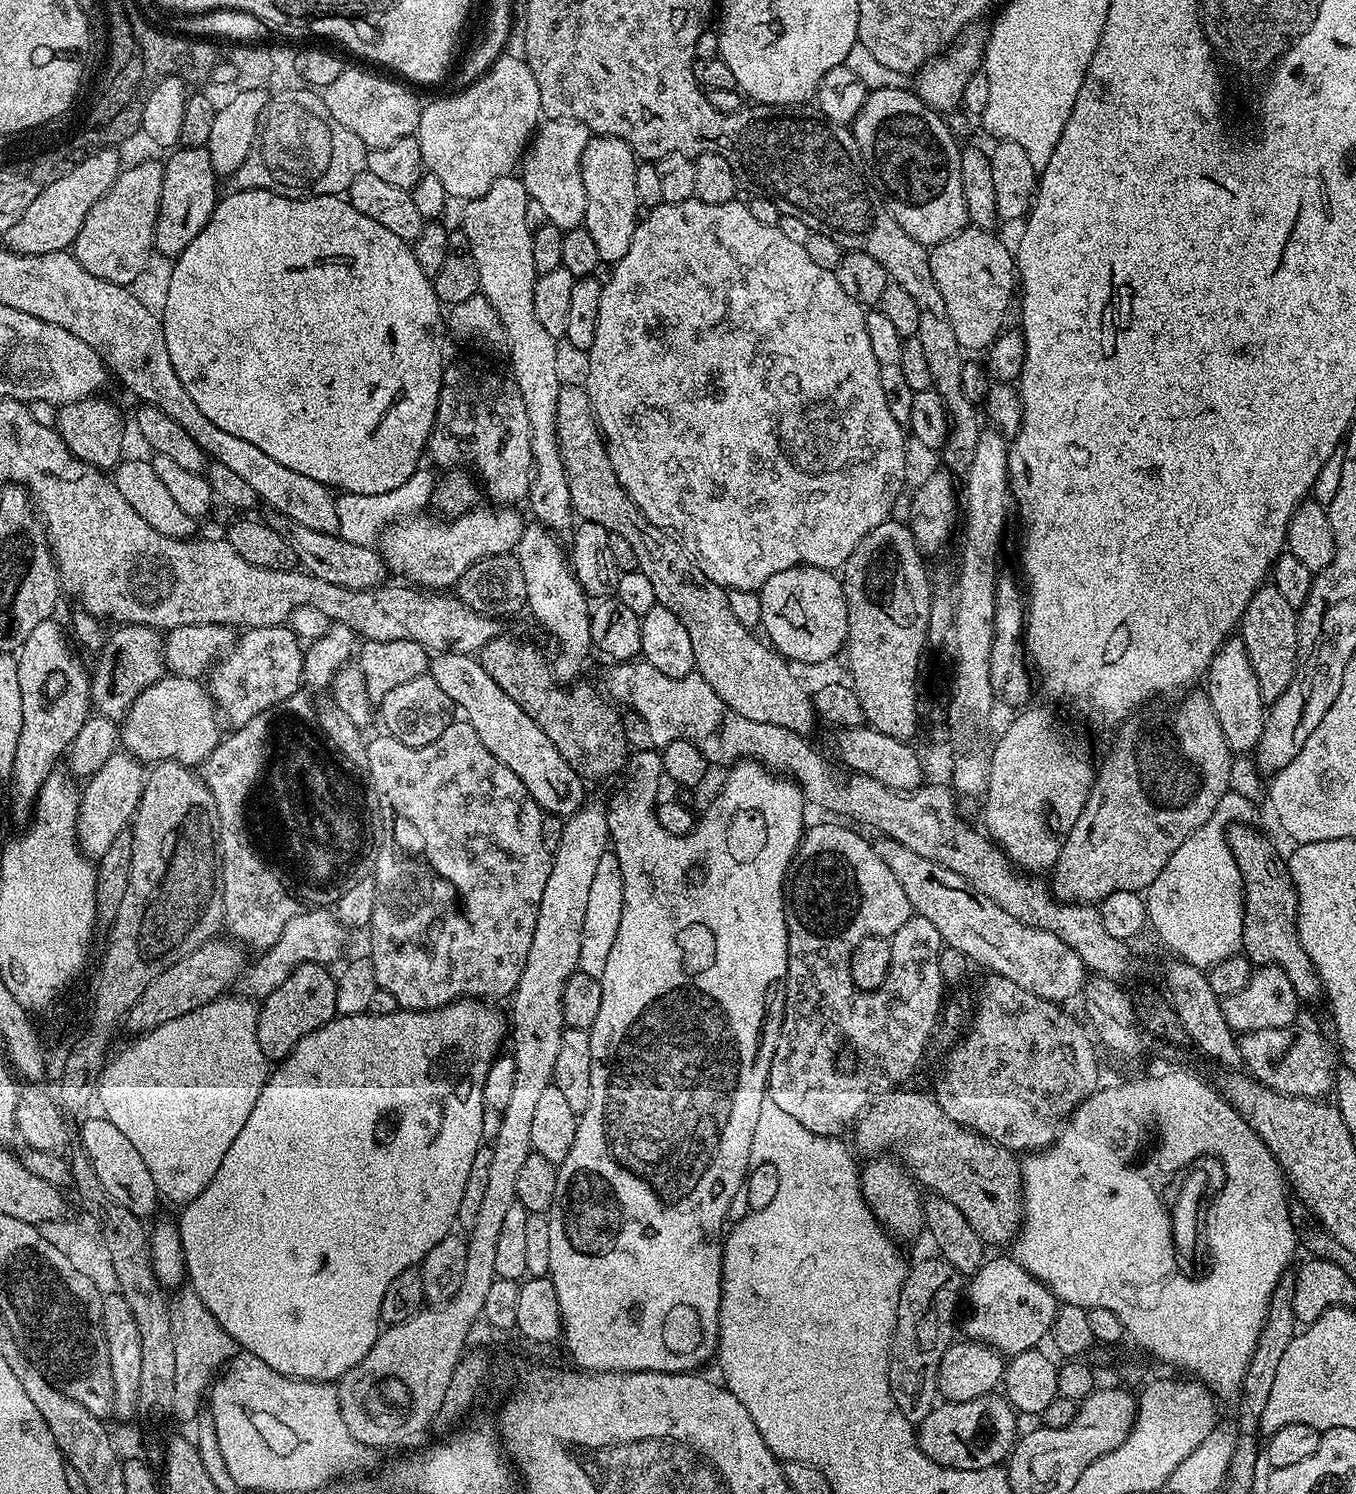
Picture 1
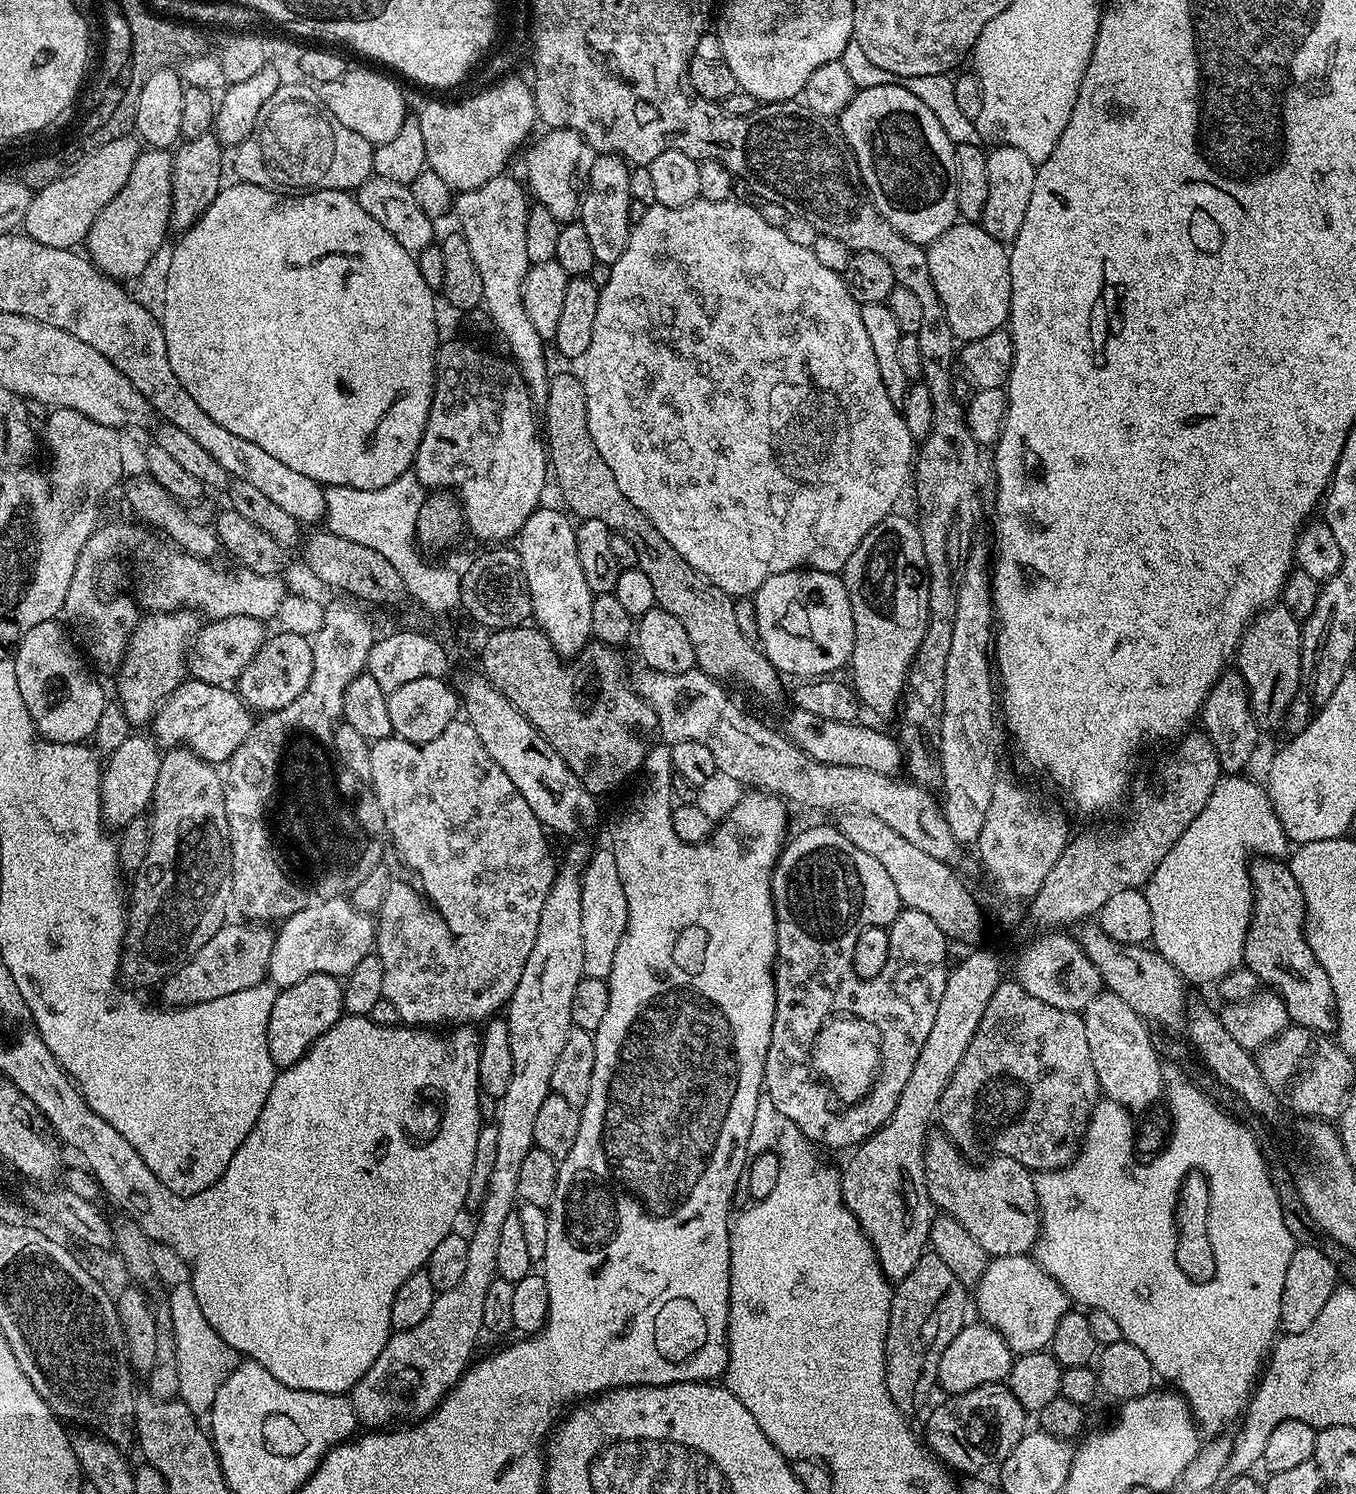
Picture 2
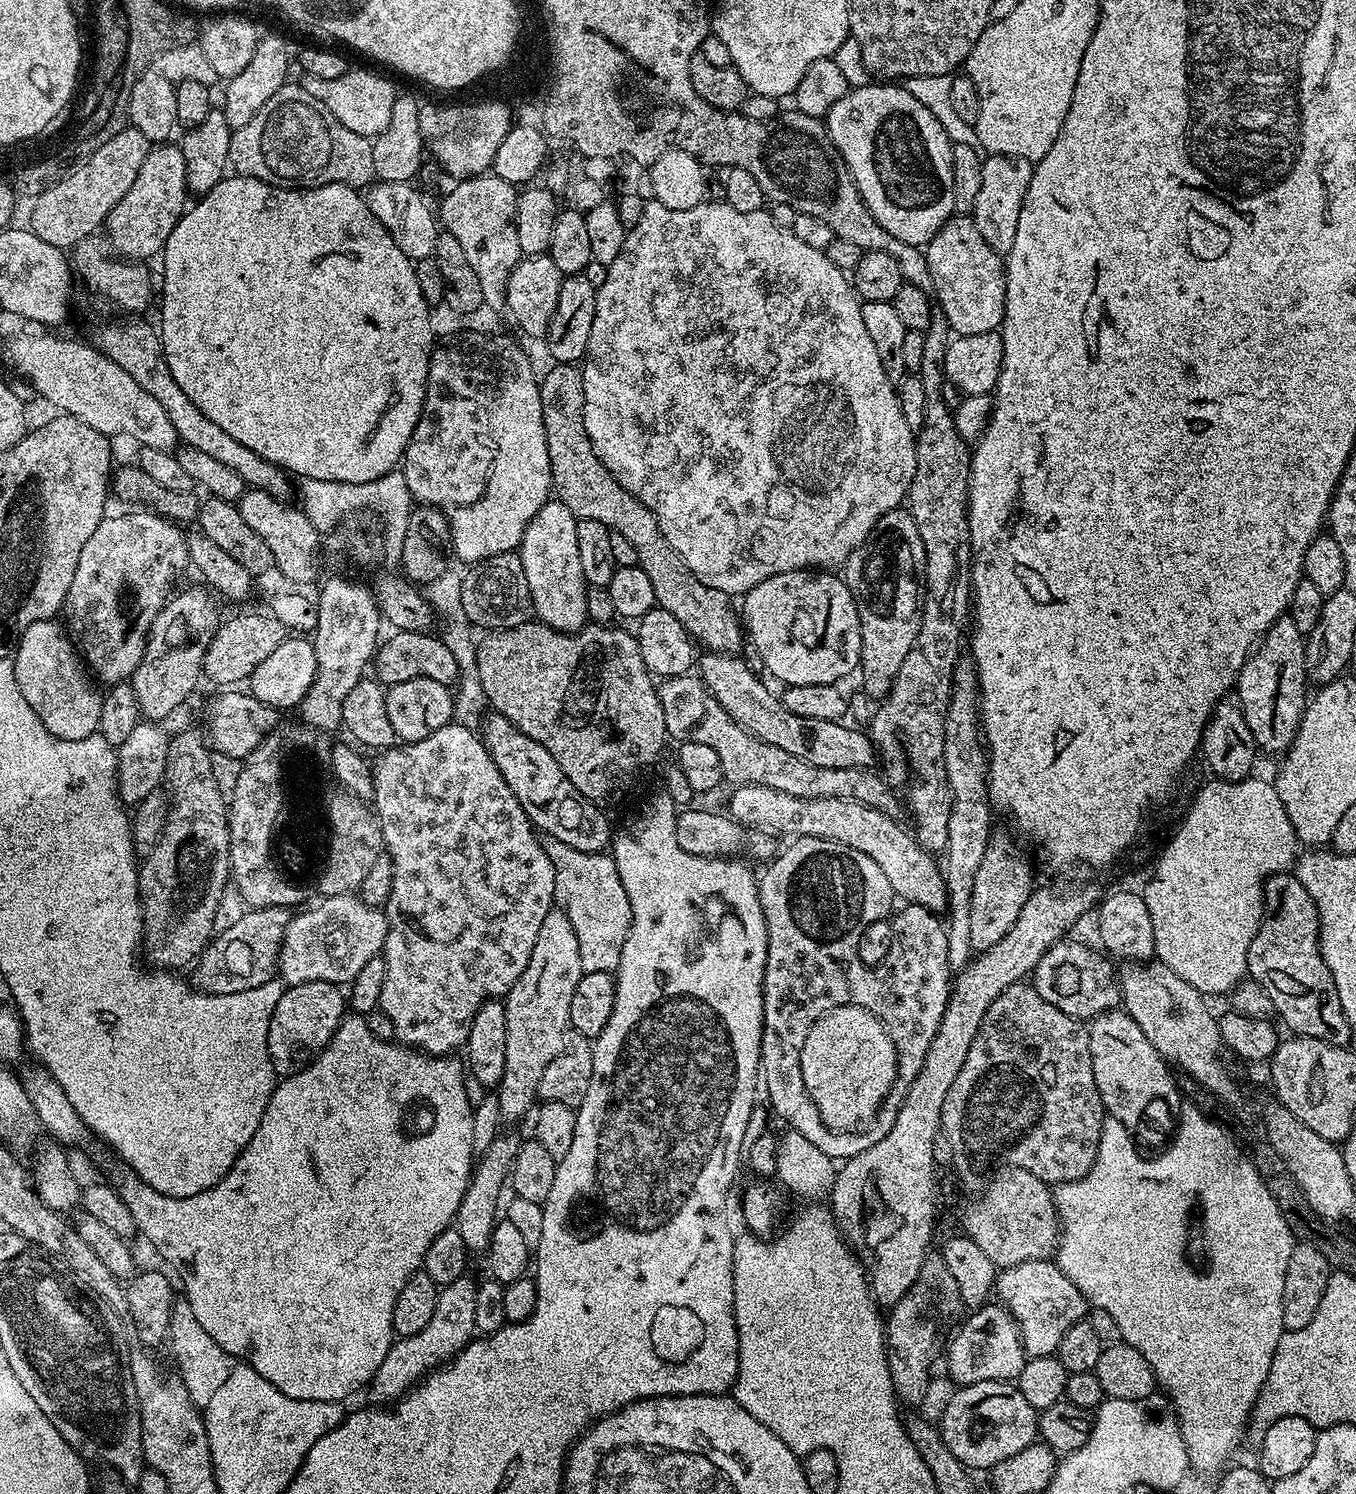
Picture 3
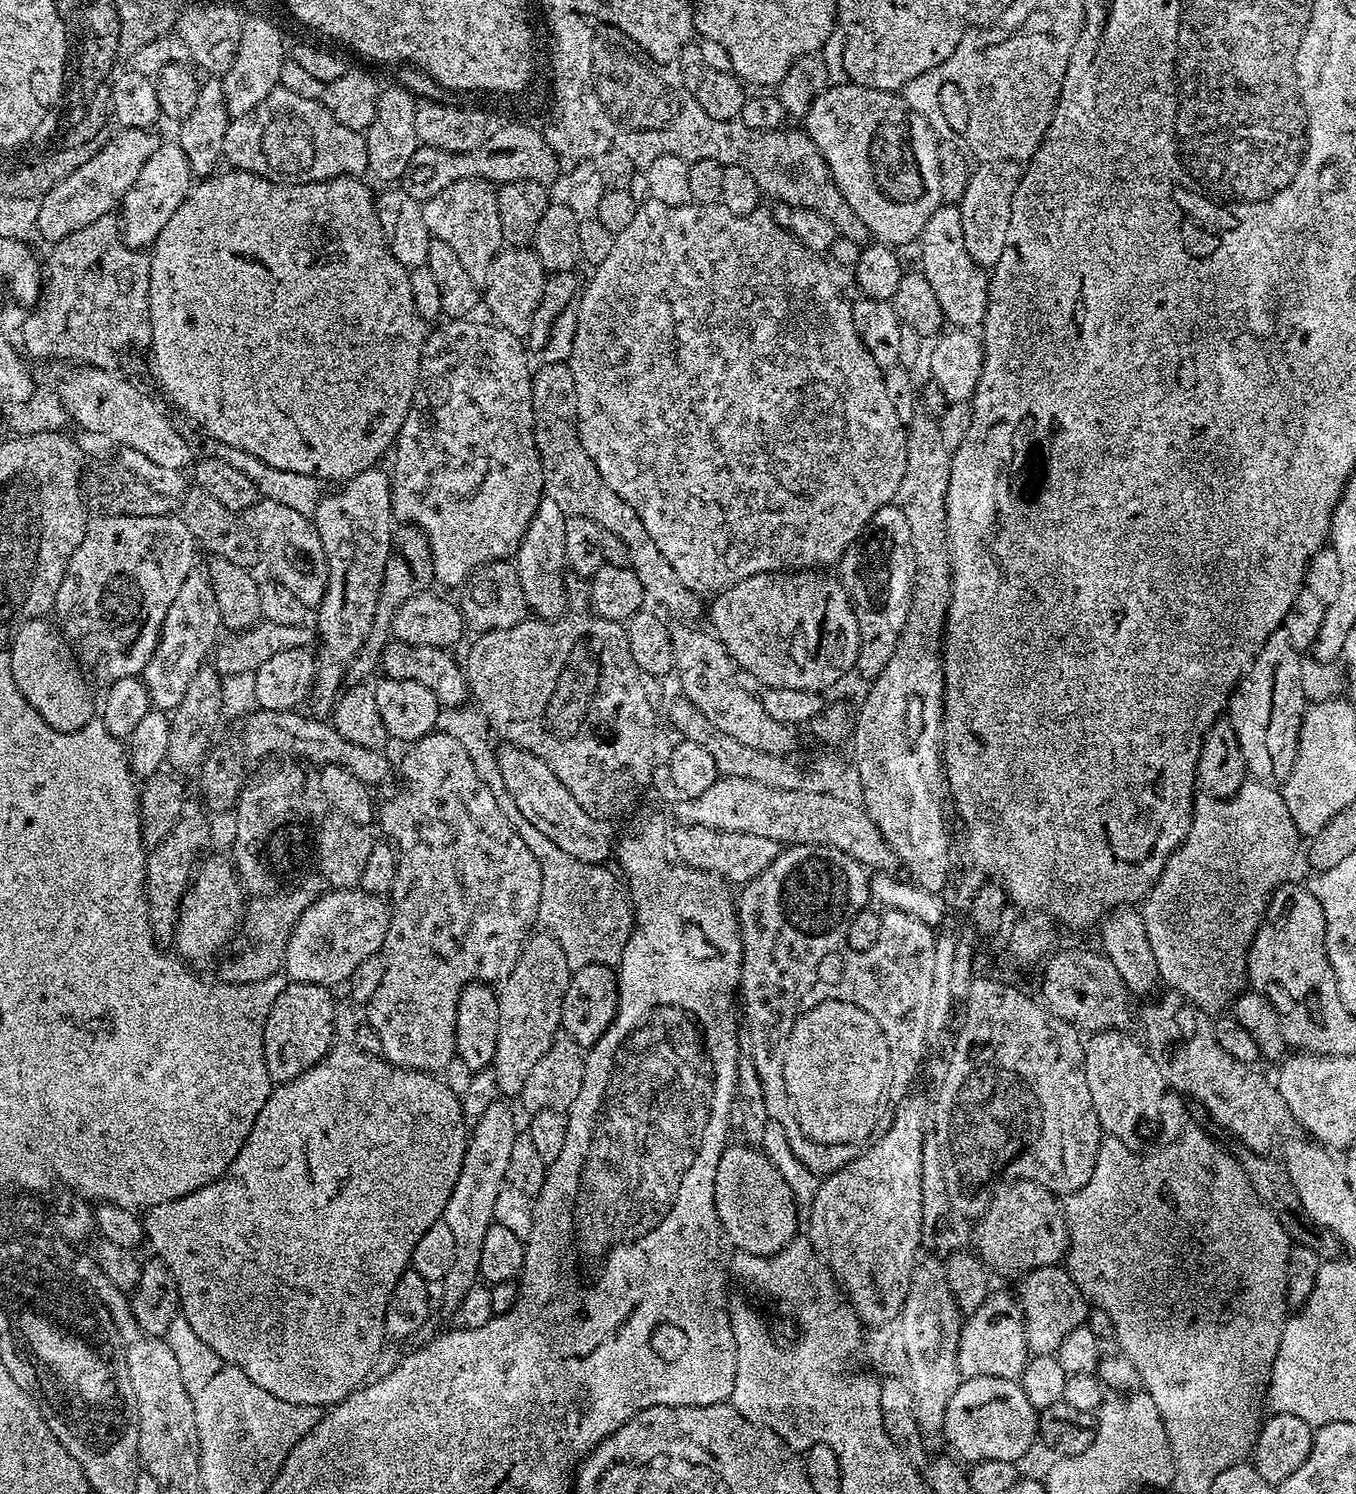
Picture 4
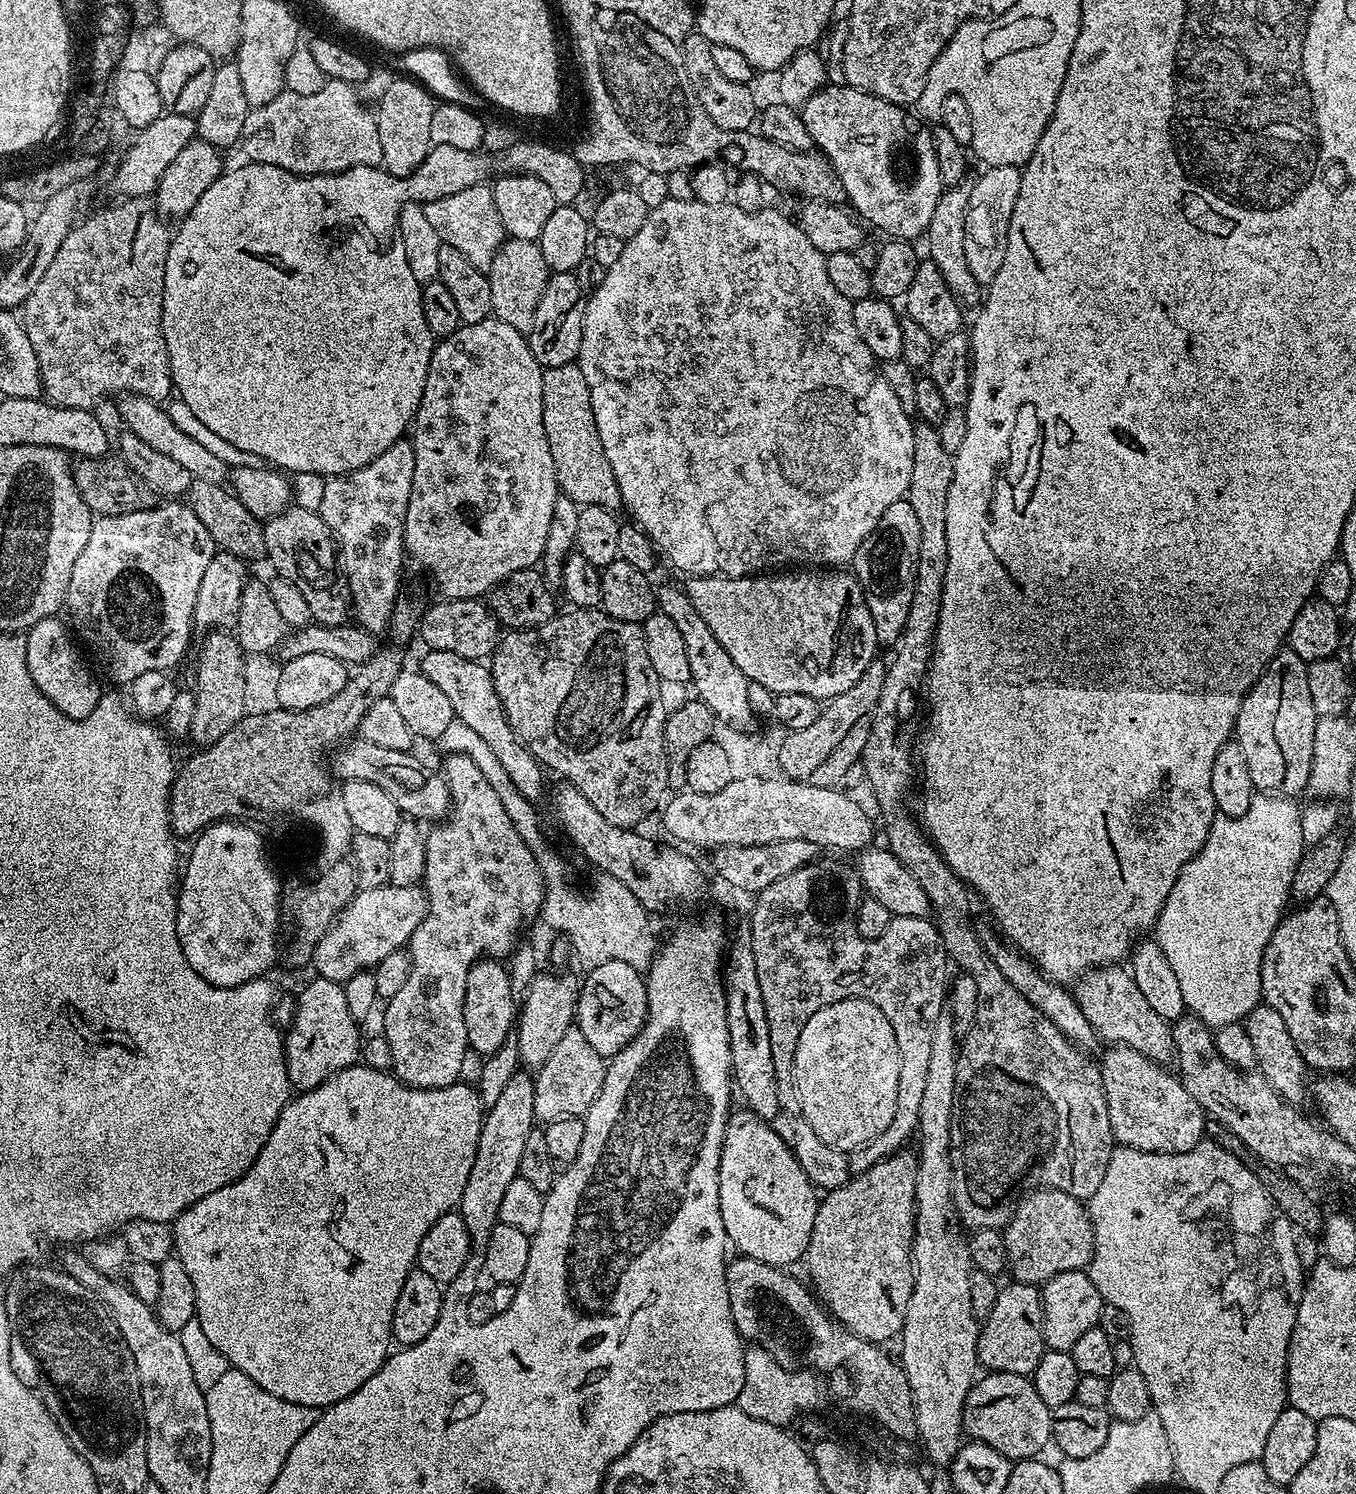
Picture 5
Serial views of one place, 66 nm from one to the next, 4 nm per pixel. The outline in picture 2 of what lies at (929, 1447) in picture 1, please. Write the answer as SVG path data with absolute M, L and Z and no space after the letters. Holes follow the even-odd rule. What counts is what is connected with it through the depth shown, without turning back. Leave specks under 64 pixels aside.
M1004 1382L983 1384L980 1388L945 1401L945 1404L938 1405L929 1414L923 1435L932 1455L957 1473L960 1471L980 1474L983 1468L988 1468L991 1464L992 1467L999 1466L1010 1454L1010 1450L1018 1446L1029 1427L1029 1413L1025 1412L1022 1402L1014 1398L1014 1394Z

